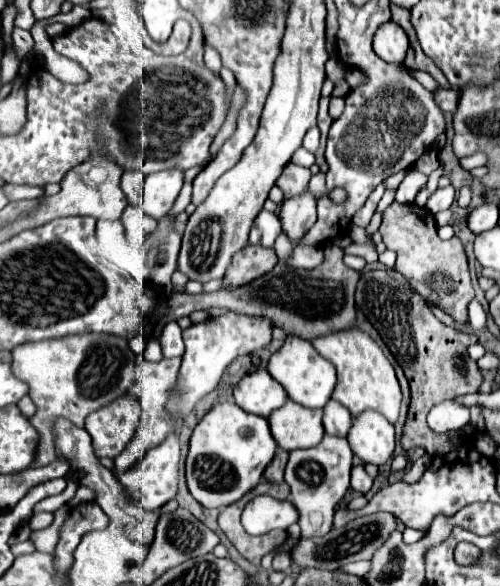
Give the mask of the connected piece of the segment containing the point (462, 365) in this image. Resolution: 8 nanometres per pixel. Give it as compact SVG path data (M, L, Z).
M395 270L361 272L355 302L359 310L367 316L367 320L375 326L375 330L379 330L381 340L387 344L387 348L403 368L411 386L409 414L401 434L403 450L419 446L425 448L431 456L447 454L451 448L451 432L435 434L427 426L425 418L435 404L453 396L463 396L479 390L483 378L477 368L477 362L471 360L467 354L467 346L475 344L477 338L439 322L431 314L425 300Z

